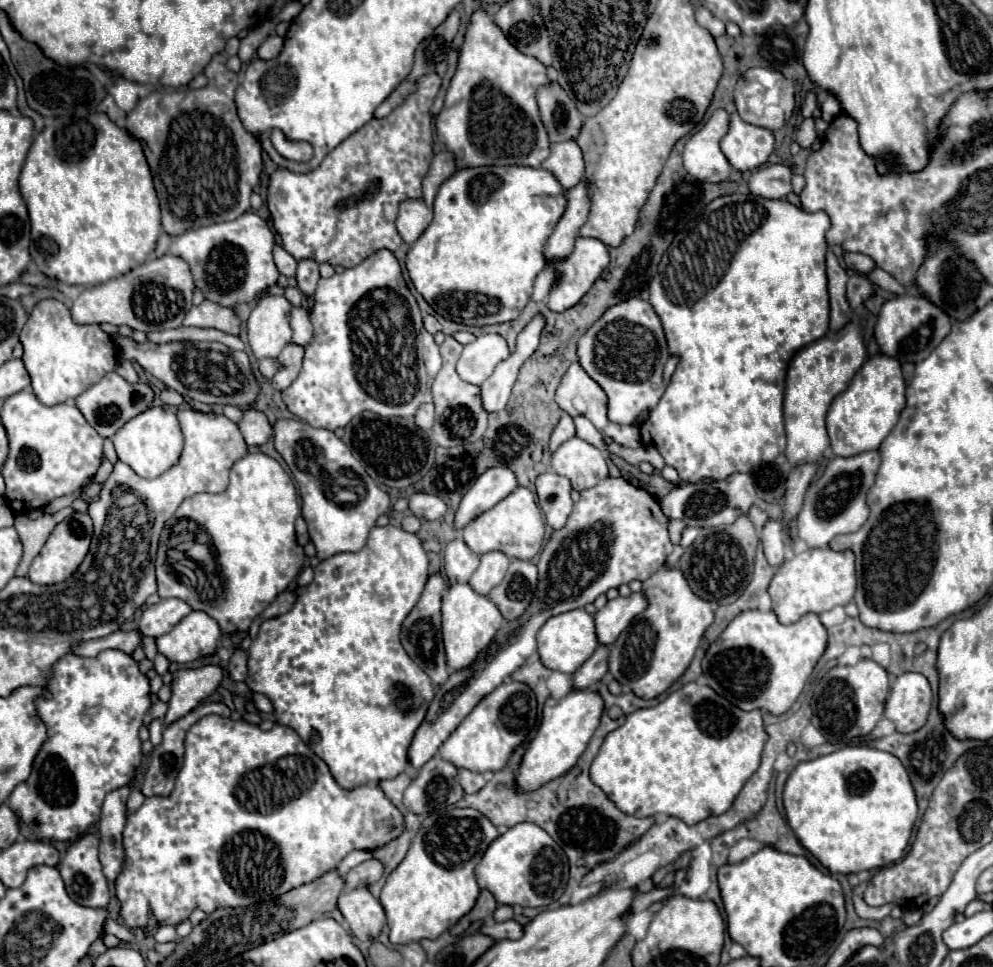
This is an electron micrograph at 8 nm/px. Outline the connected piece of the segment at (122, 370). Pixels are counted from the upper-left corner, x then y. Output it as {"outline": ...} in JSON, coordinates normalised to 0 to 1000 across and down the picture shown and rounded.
{"outline":[[[120,372],[120,376],[118,376],[118,381],[116,381],[128,395],[132,395],[132,397],[136,397],[136,395],[140,395],[140,389],[138,389],[138,385],[136,385],[136,378],[134,378],[134,374],[132,372]]]}

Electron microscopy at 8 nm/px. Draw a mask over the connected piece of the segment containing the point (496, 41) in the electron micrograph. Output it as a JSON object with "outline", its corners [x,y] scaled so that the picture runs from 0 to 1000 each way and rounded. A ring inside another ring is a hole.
{"outline":[[[486,8],[478,10],[470,23],[448,110],[438,126],[442,145],[458,157],[462,174],[513,170],[543,174],[555,159],[555,147],[539,97],[543,89],[551,87],[551,70],[537,58],[523,54]]]}

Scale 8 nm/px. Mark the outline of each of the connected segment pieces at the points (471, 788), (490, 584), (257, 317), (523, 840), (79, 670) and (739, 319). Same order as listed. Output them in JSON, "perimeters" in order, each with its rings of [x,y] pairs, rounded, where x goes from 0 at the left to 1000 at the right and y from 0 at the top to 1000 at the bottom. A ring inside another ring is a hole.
{"perimeters":[[[[464,794],[462,796],[462,811],[466,813],[468,821],[476,821],[476,819],[482,819],[486,815],[488,805],[484,800],[480,800],[480,798],[474,798],[474,796]]],[[[490,571],[490,573],[484,573],[484,583],[482,587],[478,589],[478,594],[474,596],[472,600],[472,606],[490,616],[494,608],[498,608],[507,598],[509,598],[509,592],[513,587],[513,577],[507,573],[507,571]]],[[[265,304],[249,331],[251,358],[263,370],[277,370],[293,354],[293,314],[281,304]]],[[[525,850],[492,873],[484,891],[478,896],[478,906],[503,935],[543,939],[559,933],[567,925],[573,908],[573,889],[567,877],[547,856]]],[[[106,672],[96,680],[67,676],[55,687],[55,701],[47,707],[51,714],[49,724],[37,724],[37,736],[47,749],[47,767],[39,776],[31,802],[15,813],[9,823],[9,836],[21,850],[21,862],[27,869],[76,869],[96,852],[102,844],[102,834],[108,819],[128,811],[136,790],[142,788],[140,755],[144,743],[152,732],[150,701],[142,697],[138,685],[120,672]]],[[[734,201],[720,205],[714,209],[708,219],[694,232],[692,238],[684,240],[680,250],[668,263],[664,271],[664,281],[656,290],[656,306],[654,312],[660,319],[662,327],[666,329],[672,358],[676,368],[684,370],[682,383],[664,414],[664,418],[656,424],[652,434],[652,445],[656,451],[656,459],[664,465],[670,480],[680,484],[688,498],[706,498],[708,494],[728,496],[738,488],[754,488],[756,484],[778,478],[791,465],[791,438],[789,438],[789,401],[791,401],[791,385],[793,376],[809,358],[825,352],[833,345],[835,339],[835,306],[833,306],[833,285],[831,285],[831,261],[833,248],[831,240],[835,236],[835,223],[831,219],[809,219],[803,213],[795,211],[793,207],[772,207],[758,201]]]]}

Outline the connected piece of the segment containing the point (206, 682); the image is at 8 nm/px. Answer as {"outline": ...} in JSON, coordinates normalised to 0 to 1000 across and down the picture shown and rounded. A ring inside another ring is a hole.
{"outline":[[[219,687],[178,693],[172,705],[174,720],[170,724],[166,749],[172,749],[190,738],[194,732],[198,732],[221,711],[223,703],[225,703],[225,693]]]}

